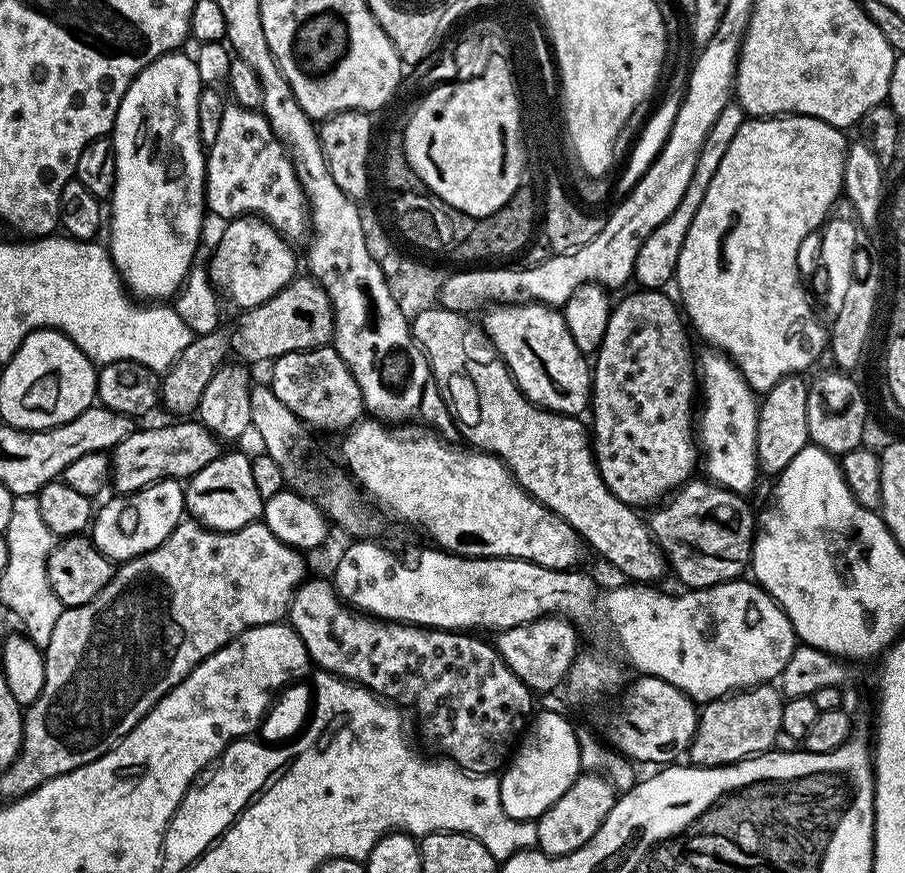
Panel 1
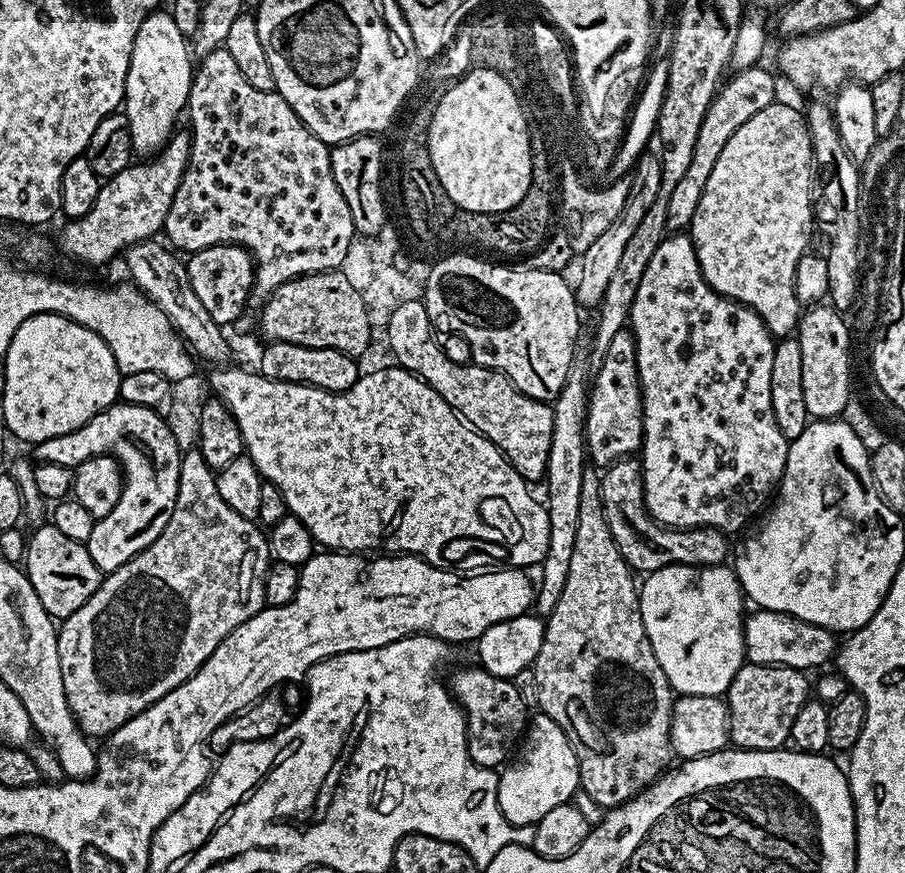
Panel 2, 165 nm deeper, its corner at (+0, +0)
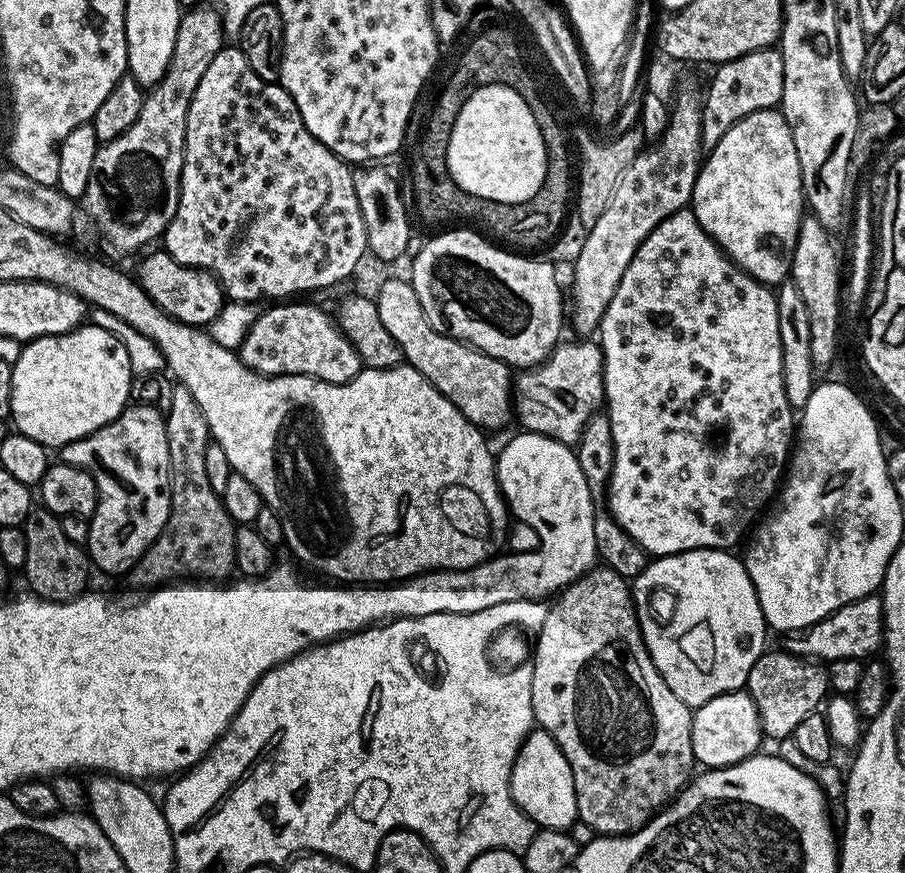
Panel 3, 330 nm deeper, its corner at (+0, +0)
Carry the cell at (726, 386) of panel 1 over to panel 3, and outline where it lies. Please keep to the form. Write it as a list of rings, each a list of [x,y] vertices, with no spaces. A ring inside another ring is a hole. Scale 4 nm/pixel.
[[[691,210],[675,212],[645,238],[630,266],[626,266],[626,274],[622,274],[618,290],[614,290],[610,306],[606,306],[606,314],[598,329],[598,343],[604,355],[604,404],[610,418],[610,434],[614,434],[614,462],[606,489],[607,512],[652,558],[699,548],[735,549],[735,544],[745,539],[754,521],[765,511],[764,503],[777,495],[794,444],[794,410],[786,398],[786,386],[782,382],[782,338],[778,334],[775,291],[743,272],[716,245],[714,238],[702,230]]]

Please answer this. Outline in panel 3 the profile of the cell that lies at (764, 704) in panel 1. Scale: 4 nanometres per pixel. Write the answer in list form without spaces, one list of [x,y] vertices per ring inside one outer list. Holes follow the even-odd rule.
[[[766,650],[760,655],[758,662],[754,662],[748,675],[746,690],[750,698],[754,698],[761,733],[767,739],[769,736],[772,740],[787,741],[794,730],[798,730],[798,722],[802,722],[806,714],[817,711],[825,703],[830,692],[828,669],[823,663],[793,656],[787,650]]]

